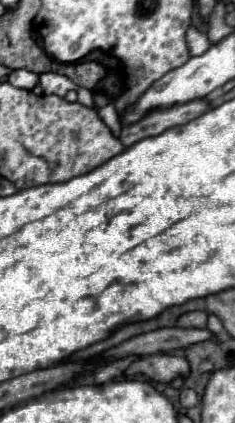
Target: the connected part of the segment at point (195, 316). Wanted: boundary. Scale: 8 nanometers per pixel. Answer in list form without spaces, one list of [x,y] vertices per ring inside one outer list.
[[[190,311],[190,313],[184,313],[178,317],[176,321],[178,327],[206,327],[206,313],[204,311]]]

